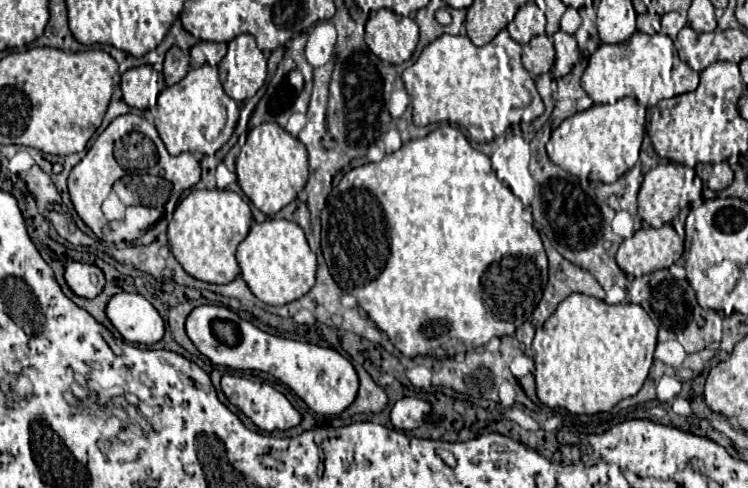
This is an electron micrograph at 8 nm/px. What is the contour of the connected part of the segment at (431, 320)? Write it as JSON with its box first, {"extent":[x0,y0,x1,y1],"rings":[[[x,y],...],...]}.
{"extent":[322,125,548,357],"rings":[[[442,125],[422,139],[412,139],[404,143],[396,153],[384,155],[380,163],[366,163],[346,173],[340,185],[330,191],[326,207],[322,211],[322,253],[338,287],[344,293],[356,297],[358,305],[366,311],[366,315],[376,323],[376,327],[380,327],[388,335],[392,345],[406,357],[454,357],[458,353],[484,347],[492,337],[514,335],[514,331],[530,319],[548,283],[548,259],[542,247],[540,233],[532,225],[531,209],[524,207],[522,201],[496,177],[490,167],[490,157],[476,151],[468,143],[464,133],[452,125]]]}

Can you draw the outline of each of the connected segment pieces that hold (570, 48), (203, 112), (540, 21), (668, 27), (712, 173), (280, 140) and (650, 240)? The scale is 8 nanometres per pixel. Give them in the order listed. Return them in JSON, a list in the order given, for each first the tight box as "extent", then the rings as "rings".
[{"extent":[552,31,580,79],"rings":[[[556,31],[556,35],[552,37],[554,47],[556,47],[556,63],[552,69],[552,75],[556,79],[568,75],[572,71],[572,67],[578,63],[580,51],[576,45],[576,39],[564,31]]]},{"extent":[154,65,240,155],"rings":[[[208,65],[190,69],[180,83],[166,87],[157,99],[156,108],[158,115],[154,117],[154,125],[170,155],[184,151],[214,155],[232,137],[240,115],[236,101],[224,93],[218,71]]]},{"extent":[508,3,546,45],"rings":[[[526,3],[524,7],[518,9],[514,21],[508,25],[508,33],[516,43],[524,45],[532,37],[542,35],[544,27],[546,27],[544,13],[538,9],[536,3]]]},{"extent":[662,13,686,39],"rings":[[[666,13],[662,17],[662,33],[670,35],[672,39],[676,39],[678,31],[686,25],[686,19],[680,13]]]},{"extent":[700,163,732,191],"rings":[[[720,163],[720,165],[712,165],[712,167],[704,167],[700,173],[700,179],[712,189],[712,191],[720,191],[726,189],[732,183],[732,169],[728,167],[728,163]]]},{"extent":[236,123,308,217],"rings":[[[262,123],[248,133],[248,141],[236,157],[236,177],[240,189],[254,203],[254,207],[272,217],[282,207],[292,203],[308,181],[306,147],[288,135],[278,123]]]},{"extent":[616,225,684,277],"rings":[[[672,225],[660,229],[642,227],[630,239],[624,239],[616,253],[618,267],[634,277],[666,269],[682,257],[684,241]]]}]

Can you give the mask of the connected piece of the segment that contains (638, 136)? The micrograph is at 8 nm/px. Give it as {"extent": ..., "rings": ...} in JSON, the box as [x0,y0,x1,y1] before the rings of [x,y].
{"extent":[546,97,646,183],"rings":[[[624,97],[614,105],[592,105],[590,109],[568,117],[552,131],[546,151],[558,167],[564,167],[564,171],[576,177],[584,177],[594,183],[614,183],[636,165],[644,129],[646,107],[638,105],[636,99]]]}

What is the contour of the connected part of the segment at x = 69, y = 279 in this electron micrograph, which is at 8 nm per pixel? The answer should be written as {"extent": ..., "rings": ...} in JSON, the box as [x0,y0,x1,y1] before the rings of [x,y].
{"extent":[66,263,104,299],"rings":[[[72,263],[66,267],[66,283],[68,287],[78,295],[78,297],[86,297],[86,299],[94,299],[102,287],[104,287],[104,273],[94,267],[94,265],[86,265],[86,263]]]}

